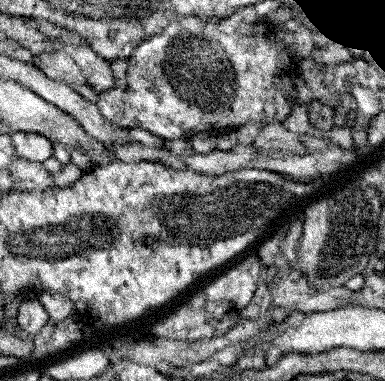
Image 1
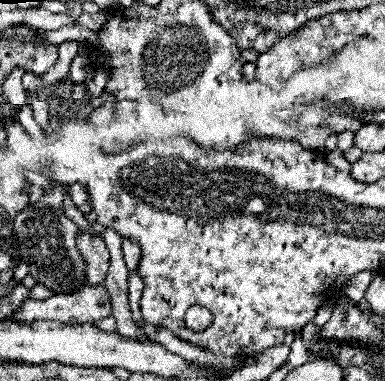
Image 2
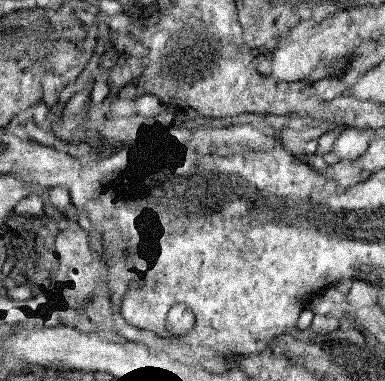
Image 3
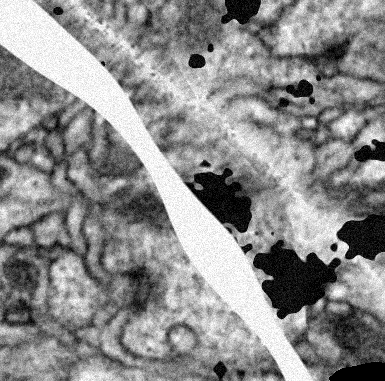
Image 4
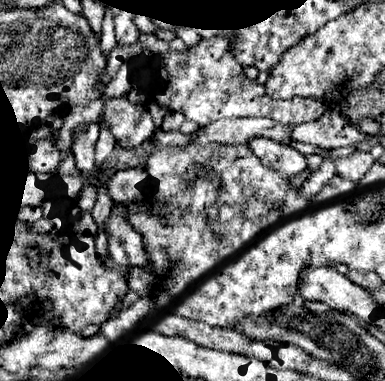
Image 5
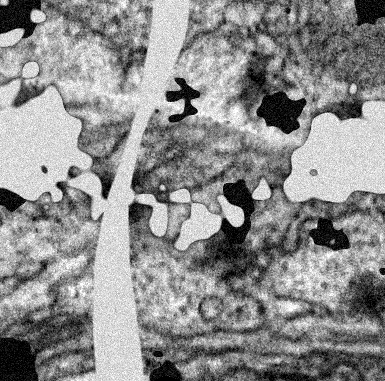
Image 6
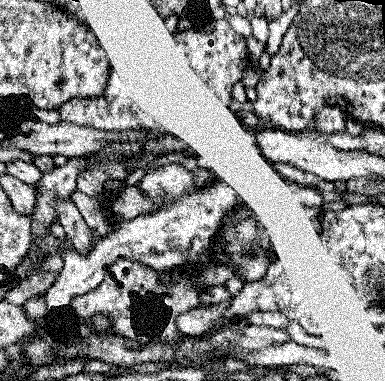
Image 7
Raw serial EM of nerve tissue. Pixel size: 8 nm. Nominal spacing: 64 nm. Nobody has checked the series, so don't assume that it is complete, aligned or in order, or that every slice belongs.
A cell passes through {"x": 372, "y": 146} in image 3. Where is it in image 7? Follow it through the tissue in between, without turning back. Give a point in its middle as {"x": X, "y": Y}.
{"x": 20, "y": 194}

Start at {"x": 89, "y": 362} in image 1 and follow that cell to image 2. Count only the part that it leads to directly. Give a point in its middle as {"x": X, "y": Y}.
{"x": 314, "y": 380}

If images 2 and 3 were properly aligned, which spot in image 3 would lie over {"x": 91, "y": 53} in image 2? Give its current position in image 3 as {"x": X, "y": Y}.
{"x": 109, "y": 50}

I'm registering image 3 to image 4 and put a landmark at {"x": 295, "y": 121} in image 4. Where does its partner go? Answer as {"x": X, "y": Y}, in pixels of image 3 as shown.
{"x": 293, "y": 146}

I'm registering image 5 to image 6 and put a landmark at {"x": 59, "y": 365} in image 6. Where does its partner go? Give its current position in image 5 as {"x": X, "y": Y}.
{"x": 293, "y": 356}

